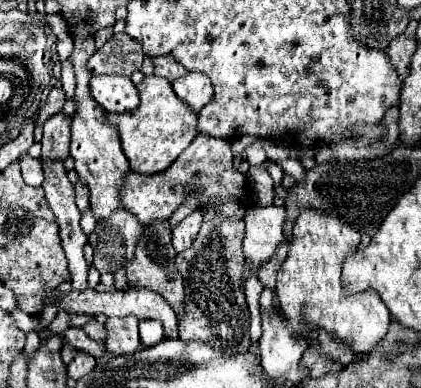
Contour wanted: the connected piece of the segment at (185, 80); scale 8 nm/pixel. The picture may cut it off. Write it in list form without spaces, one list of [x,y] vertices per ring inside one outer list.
[[[187,72],[173,82],[173,90],[181,100],[189,102],[193,112],[199,112],[213,96],[211,80],[203,72]]]

